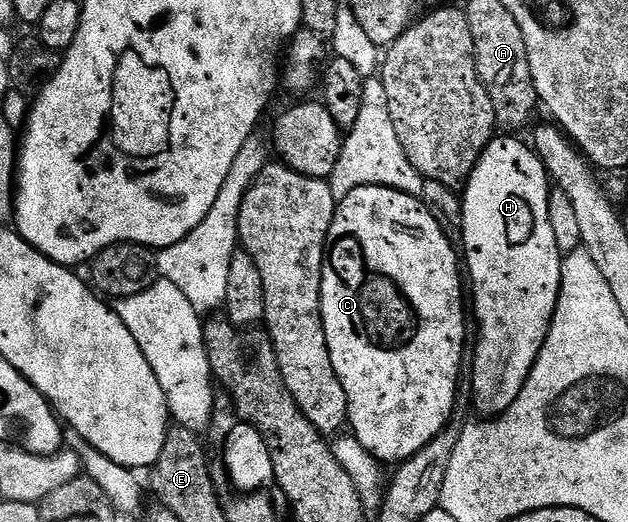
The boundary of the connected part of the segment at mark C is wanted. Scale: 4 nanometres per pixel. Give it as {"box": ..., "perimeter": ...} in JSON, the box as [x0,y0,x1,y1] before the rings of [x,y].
{"box":[320,185,466,465],"perimeter":[[[368,185],[337,203],[324,247],[320,313],[334,374],[346,390],[347,427],[377,462],[401,465],[448,425],[462,366],[464,304],[466,308],[457,245],[442,234],[442,226],[434,222],[423,200],[393,188]]]}

